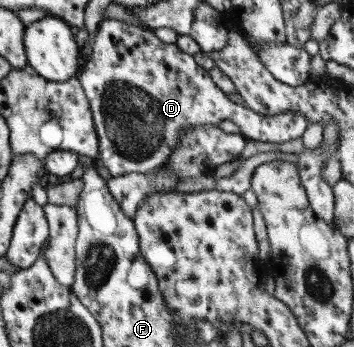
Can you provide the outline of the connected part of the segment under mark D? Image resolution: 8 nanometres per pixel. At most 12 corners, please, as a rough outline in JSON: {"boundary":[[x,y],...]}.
{"boundary":[[101,20],[78,72],[115,177],[157,169],[186,127],[299,138],[301,114],[231,101],[150,29]]}

